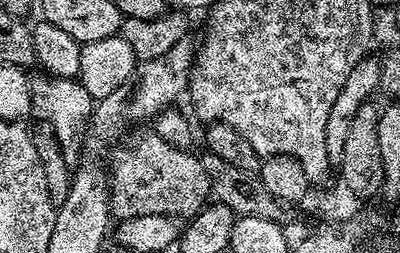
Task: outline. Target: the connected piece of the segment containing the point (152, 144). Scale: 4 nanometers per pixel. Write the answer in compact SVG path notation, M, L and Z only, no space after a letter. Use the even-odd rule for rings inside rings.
M148 131L145 137L138 138L133 149L117 155L116 162L112 165L112 173L110 169L108 204L111 216L120 221L134 219L138 215L162 215L173 219L195 217L209 200L212 184L206 175L203 160L199 156L195 157L194 154L195 152L166 143L155 131Z

